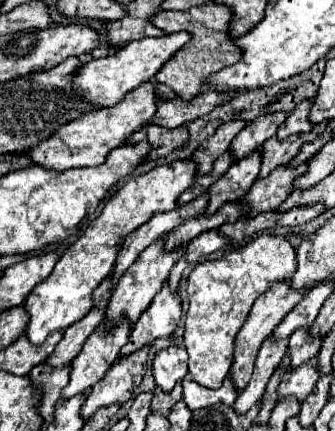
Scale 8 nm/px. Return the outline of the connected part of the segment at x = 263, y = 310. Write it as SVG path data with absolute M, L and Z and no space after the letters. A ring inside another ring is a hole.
M282 279L282 283L274 283L274 287L272 287L270 291L262 293L262 295L256 299L256 303L254 303L254 307L252 307L246 323L242 325L240 333L236 335L234 365L232 365L230 377L232 377L234 385L236 385L240 391L242 391L242 389L246 387L246 383L250 381L250 375L252 375L252 369L254 369L254 361L256 361L256 355L258 355L258 349L260 349L262 341L264 341L266 335L270 335L270 333L276 329L276 325L292 311L292 307L302 299L304 293L306 293L306 291L294 291L294 289L290 287L290 279Z

